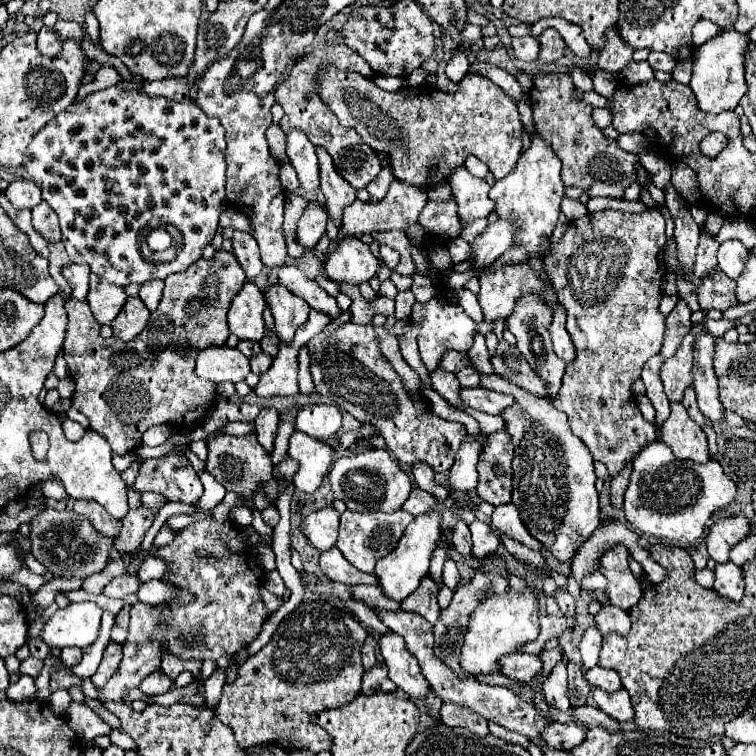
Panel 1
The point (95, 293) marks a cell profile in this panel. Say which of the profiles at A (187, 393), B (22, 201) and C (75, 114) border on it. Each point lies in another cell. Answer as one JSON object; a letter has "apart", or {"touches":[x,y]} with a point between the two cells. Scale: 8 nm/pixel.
{"A":{"touches":[92,313]},"B":"apart","C":{"touches":[106,280]}}

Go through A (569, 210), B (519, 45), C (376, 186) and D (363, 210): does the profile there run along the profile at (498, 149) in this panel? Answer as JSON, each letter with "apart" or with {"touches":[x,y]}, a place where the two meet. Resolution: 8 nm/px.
{"A":"apart","B":"apart","C":{"touches":[391,170]},"D":{"touches":[409,183]}}

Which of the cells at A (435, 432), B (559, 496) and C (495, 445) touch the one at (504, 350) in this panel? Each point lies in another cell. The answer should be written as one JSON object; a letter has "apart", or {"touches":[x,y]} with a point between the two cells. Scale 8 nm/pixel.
{"A":"apart","B":{"touches":[522,387]},"C":"apart"}

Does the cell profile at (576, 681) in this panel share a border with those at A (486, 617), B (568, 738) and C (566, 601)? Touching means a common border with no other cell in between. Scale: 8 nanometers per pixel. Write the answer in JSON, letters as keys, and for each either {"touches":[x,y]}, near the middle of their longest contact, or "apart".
{"A":"apart","B":"apart","C":"apart"}

